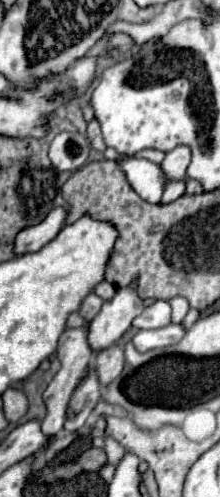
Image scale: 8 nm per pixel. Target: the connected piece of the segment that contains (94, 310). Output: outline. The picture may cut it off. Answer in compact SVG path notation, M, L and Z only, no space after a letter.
M91 293L91 295L87 295L87 297L85 297L85 301L83 301L83 305L81 305L79 313L81 313L81 315L87 319L87 321L91 321L91 319L93 319L93 317L99 313L101 305L103 305L101 297L97 297L95 293Z

